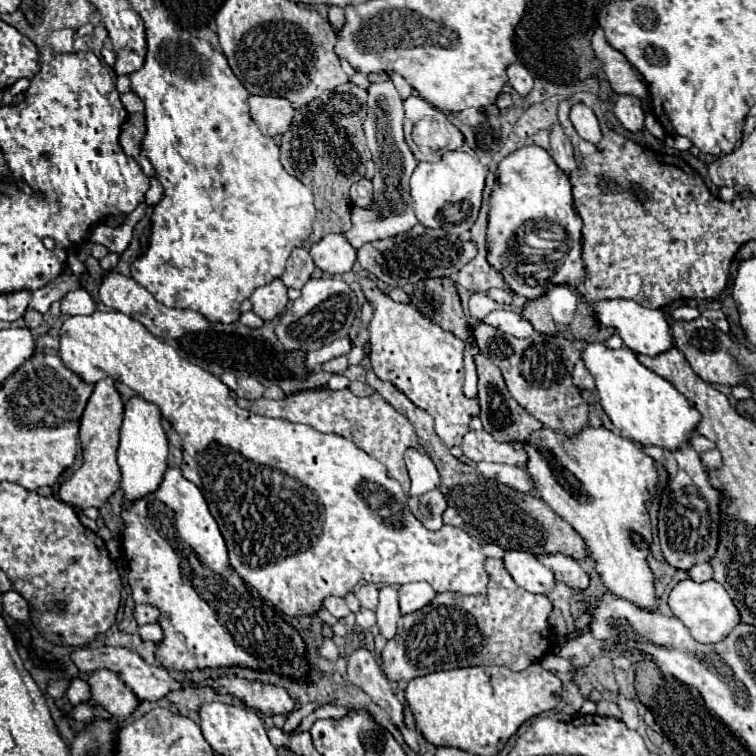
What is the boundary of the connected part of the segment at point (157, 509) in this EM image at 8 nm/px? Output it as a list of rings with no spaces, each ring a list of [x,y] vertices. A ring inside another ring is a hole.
[[[169,466],[159,488],[121,510],[125,522],[123,550],[129,564],[127,582],[135,604],[157,606],[161,616],[157,624],[163,628],[163,640],[157,644],[155,658],[171,670],[193,672],[203,668],[251,668],[251,670],[273,670],[279,676],[291,680],[305,680],[309,674],[307,646],[301,634],[285,622],[271,604],[255,598],[241,576],[229,566],[227,546],[219,532],[215,518],[209,514],[207,502],[201,490],[189,482],[177,466]]]

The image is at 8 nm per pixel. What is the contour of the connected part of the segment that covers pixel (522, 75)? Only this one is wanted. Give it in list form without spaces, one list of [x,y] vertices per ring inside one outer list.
[[[513,62],[507,66],[507,76],[509,76],[509,84],[521,94],[521,96],[527,96],[529,90],[533,88],[533,76],[531,72],[519,64],[519,62]]]

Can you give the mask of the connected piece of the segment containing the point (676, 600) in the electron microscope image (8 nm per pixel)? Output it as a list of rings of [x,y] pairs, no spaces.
[[[687,578],[687,580],[677,582],[669,594],[669,608],[689,628],[691,636],[701,644],[715,644],[715,642],[725,640],[727,634],[739,624],[739,612],[731,596],[715,580],[693,582],[691,578]]]

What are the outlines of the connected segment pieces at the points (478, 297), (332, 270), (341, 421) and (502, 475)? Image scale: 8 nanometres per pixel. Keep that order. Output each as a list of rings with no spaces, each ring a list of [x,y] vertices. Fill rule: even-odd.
[[[473,294],[469,298],[469,312],[473,318],[477,320],[483,320],[491,310],[510,310],[516,311],[517,307],[514,304],[498,304],[493,302],[491,298],[487,298],[485,294]]]
[[[329,234],[309,250],[317,268],[325,274],[345,274],[355,264],[357,250],[341,236]]]
[[[319,388],[319,390],[303,390],[291,396],[285,396],[283,400],[267,400],[267,398],[243,400],[243,398],[237,398],[235,394],[233,398],[237,400],[241,408],[247,408],[255,414],[269,416],[269,418],[285,418],[289,422],[307,424],[319,432],[333,432],[333,434],[345,436],[347,440],[357,444],[361,450],[365,450],[369,456],[385,464],[389,470],[389,476],[395,478],[408,494],[410,483],[408,483],[408,471],[403,460],[403,450],[411,446],[419,448],[419,440],[415,438],[415,430],[411,422],[403,414],[399,414],[391,404],[383,402],[379,394],[373,392],[367,398],[359,398],[349,388],[345,390]]]
[[[479,462],[477,470],[489,478],[489,480],[497,480],[505,486],[511,486],[513,490],[519,492],[533,492],[531,486],[531,478],[527,478],[527,470],[519,468],[519,466],[511,466],[511,464],[491,464],[491,462]]]

